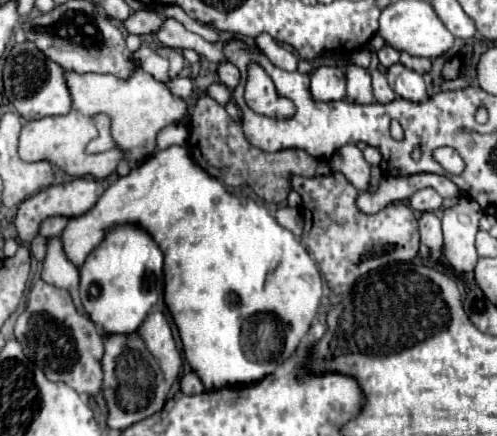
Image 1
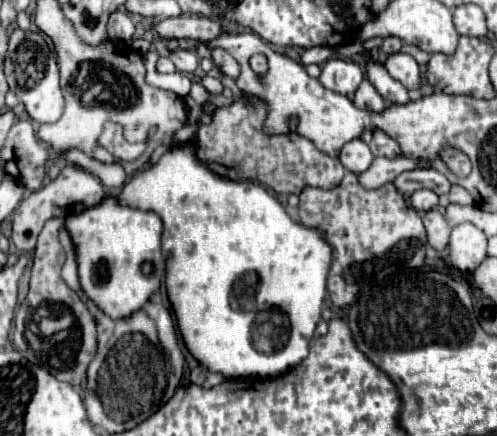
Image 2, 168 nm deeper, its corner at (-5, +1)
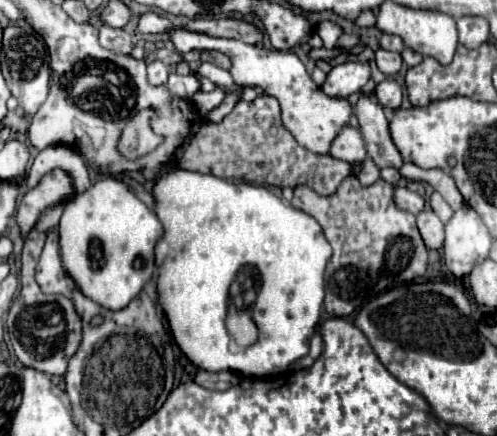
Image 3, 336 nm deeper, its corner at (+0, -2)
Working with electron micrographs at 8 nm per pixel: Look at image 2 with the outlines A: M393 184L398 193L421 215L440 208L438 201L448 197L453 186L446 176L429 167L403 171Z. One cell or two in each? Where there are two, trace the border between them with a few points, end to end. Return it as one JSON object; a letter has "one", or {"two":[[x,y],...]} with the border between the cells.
{"A":{"two":[[440,198],[432,190],[425,187],[418,188],[408,200]]}}

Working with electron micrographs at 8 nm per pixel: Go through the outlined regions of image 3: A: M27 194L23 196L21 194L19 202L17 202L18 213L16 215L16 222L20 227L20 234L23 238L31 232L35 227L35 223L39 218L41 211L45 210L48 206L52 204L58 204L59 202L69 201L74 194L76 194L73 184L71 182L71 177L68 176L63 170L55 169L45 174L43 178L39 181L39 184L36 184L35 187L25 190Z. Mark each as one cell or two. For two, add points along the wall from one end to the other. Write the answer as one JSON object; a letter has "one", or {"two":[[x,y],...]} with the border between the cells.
{"A":"one"}

